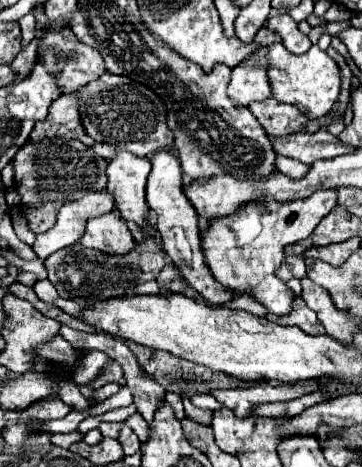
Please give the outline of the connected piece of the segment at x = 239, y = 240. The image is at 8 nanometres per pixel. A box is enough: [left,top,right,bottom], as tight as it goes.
[203,189,335,317]

